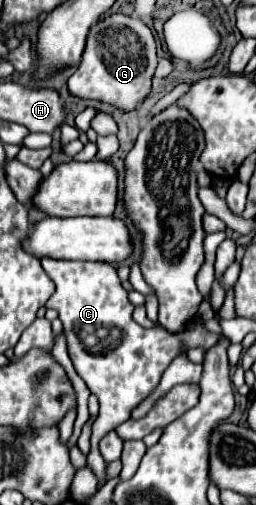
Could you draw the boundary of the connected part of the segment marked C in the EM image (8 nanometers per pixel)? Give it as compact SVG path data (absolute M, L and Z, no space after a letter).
M45 257L41 259L41 265L55 283L55 293L45 307L59 311L75 371L87 383L91 393L97 395L101 405L99 417L91 427L91 453L87 455L87 465L93 467L101 489L107 483L107 461L97 449L99 441L109 431L117 429L117 425L125 423L131 417L131 411L155 391L165 367L169 367L169 363L181 355L181 351L198 347L209 349L217 343L219 335L205 333L203 323L199 323L192 331L177 335L157 325L153 329L143 329L133 319L135 305L129 301L127 291L117 275L117 267L111 263Z

